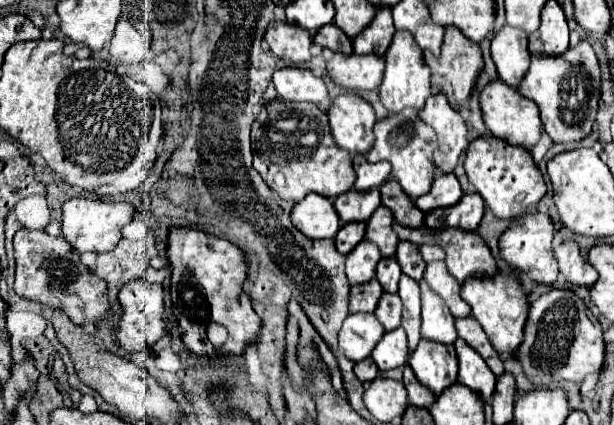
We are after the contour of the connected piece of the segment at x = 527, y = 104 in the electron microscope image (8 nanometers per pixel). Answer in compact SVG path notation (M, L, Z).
M499 80L497 82L491 82L479 94L479 102L481 102L485 126L489 128L489 132L495 138L507 140L509 144L521 146L525 150L531 150L539 142L539 138L543 134L543 122L539 118L539 108L529 98L523 98L515 88L505 86Z

